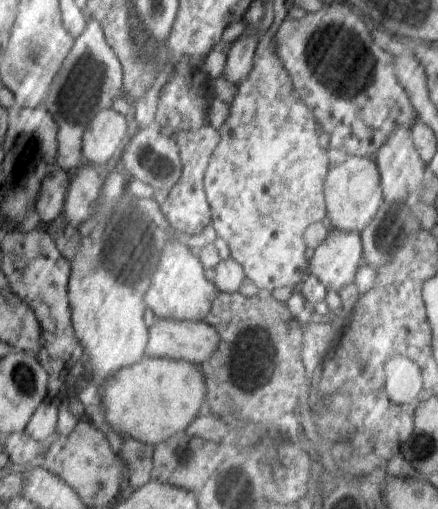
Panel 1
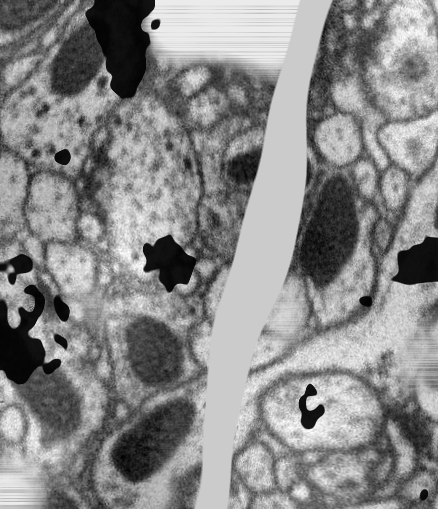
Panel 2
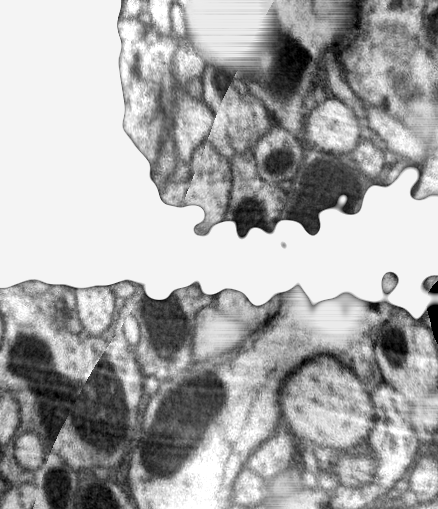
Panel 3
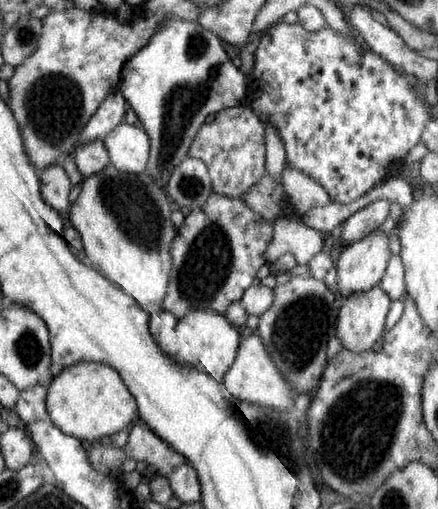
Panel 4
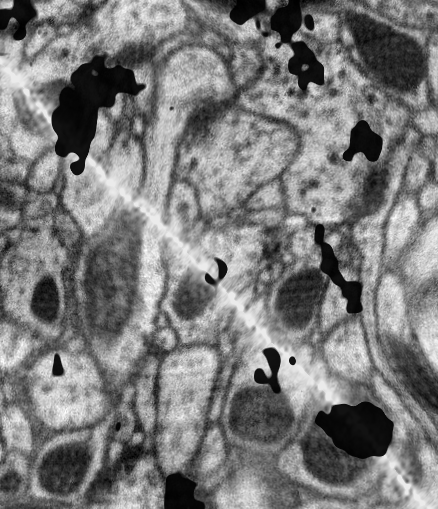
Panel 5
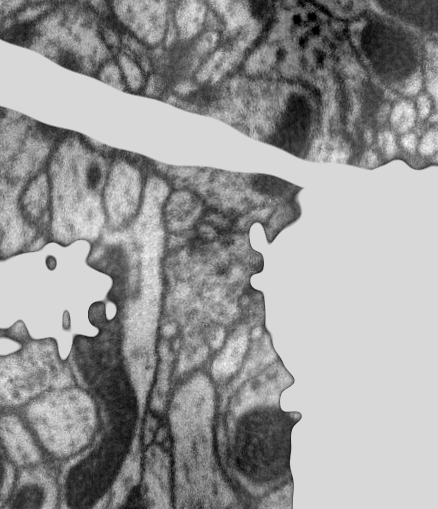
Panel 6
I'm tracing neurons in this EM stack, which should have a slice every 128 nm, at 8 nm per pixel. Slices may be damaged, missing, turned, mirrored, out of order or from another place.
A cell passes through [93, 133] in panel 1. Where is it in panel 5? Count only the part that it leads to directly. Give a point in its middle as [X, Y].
[126, 165]

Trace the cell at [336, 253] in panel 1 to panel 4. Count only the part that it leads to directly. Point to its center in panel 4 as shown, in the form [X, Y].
[361, 322]

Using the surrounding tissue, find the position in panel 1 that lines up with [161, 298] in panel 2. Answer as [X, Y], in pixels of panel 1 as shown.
[258, 299]

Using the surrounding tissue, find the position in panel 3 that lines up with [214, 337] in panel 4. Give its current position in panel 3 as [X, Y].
[236, 305]

